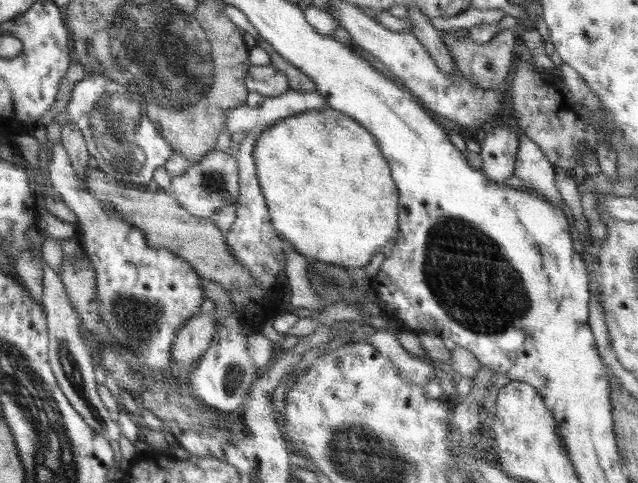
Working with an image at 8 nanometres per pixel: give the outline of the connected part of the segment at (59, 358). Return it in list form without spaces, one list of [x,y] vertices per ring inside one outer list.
[[[44,259],[42,262],[44,264],[42,302],[47,314],[48,362],[54,371],[54,376],[60,384],[64,396],[74,406],[74,410],[80,414],[84,422],[94,430],[94,433],[100,434],[105,440],[110,440],[110,443],[119,441],[121,438],[120,426],[112,420],[110,412],[98,395],[97,386],[99,384],[96,383],[94,376],[94,361],[78,331],[80,318],[74,311],[74,307],[70,305],[70,299],[66,295],[60,275],[52,270]]]

